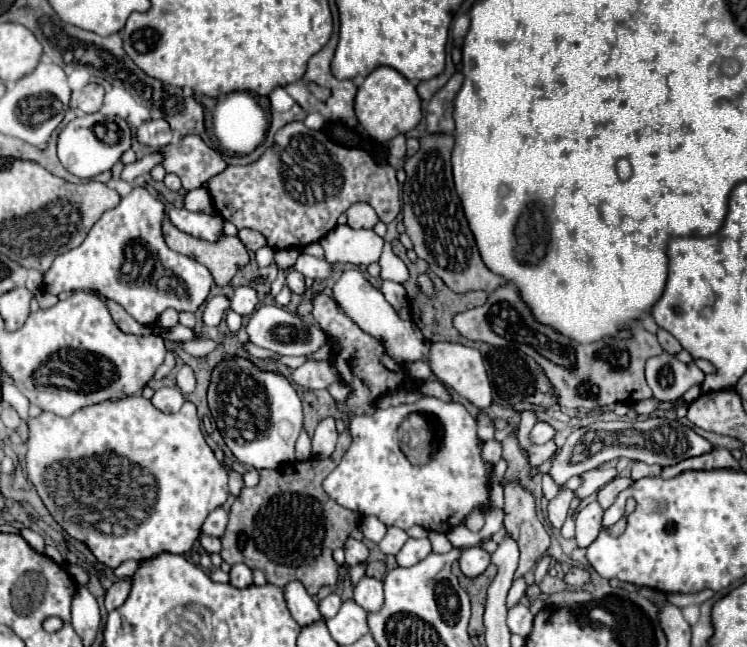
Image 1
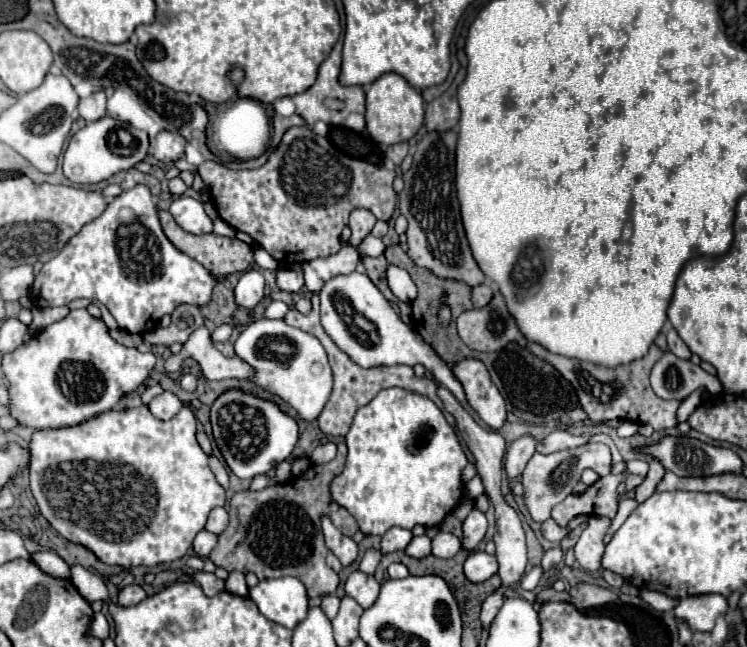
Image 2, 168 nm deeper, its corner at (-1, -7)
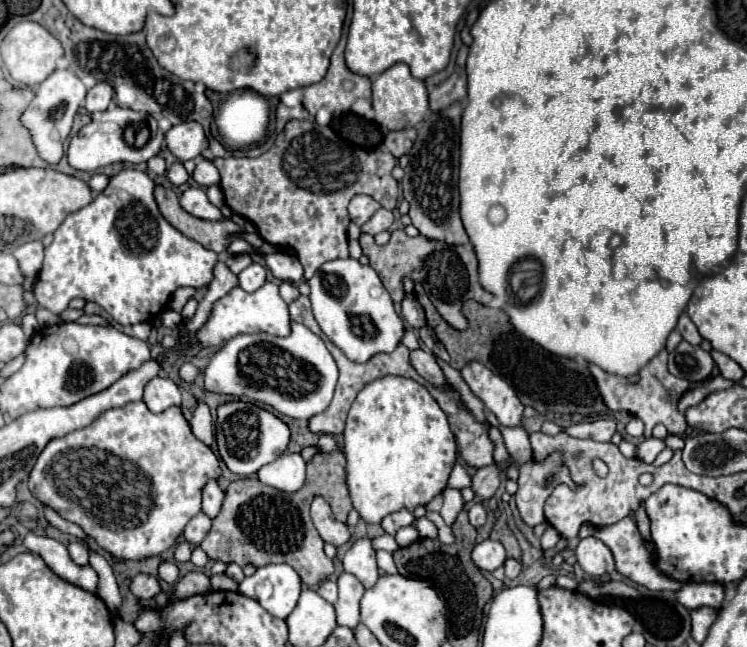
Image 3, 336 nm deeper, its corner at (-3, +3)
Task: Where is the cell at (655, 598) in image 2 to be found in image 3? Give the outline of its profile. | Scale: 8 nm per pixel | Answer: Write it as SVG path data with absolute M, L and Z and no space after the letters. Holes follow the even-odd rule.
M690 582L690 584L682 586L680 590L676 590L676 598L688 610L694 610L700 606L720 608L720 604L724 600L724 586L716 584L716 582L700 582L700 584Z

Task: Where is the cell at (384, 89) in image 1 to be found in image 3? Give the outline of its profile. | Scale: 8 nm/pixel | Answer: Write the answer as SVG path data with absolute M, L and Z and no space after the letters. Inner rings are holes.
M394 64L372 82L372 106L376 112L376 122L386 130L404 130L416 126L428 110L428 94L422 80L410 74L406 64Z

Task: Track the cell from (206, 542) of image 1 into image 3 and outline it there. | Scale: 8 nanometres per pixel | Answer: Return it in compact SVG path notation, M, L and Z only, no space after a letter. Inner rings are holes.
M200 512L198 516L194 516L194 518L188 522L188 526L186 526L186 530L184 530L184 538L186 538L190 544L198 546L198 544L204 540L204 536L208 534L210 528L212 528L212 520L210 520L204 512Z

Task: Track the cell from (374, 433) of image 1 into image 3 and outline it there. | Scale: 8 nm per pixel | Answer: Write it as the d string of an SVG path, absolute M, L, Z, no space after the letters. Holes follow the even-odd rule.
M384 376L370 382L354 400L346 430L344 430L344 456L346 456L346 482L350 498L360 518L368 524L380 524L384 516L396 510L414 510L416 506L426 506L434 496L438 496L450 478L456 464L456 440L448 426L446 414L440 410L438 402L430 392L412 378Z

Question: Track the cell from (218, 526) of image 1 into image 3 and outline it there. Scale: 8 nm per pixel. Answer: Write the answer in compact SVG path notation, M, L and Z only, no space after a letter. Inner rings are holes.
M210 480L202 490L202 512L210 518L216 518L222 502L224 502L224 492L220 490L216 480Z

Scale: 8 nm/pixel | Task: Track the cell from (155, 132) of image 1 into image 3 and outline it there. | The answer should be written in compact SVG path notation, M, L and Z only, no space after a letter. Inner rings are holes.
M182 122L166 132L166 146L180 162L186 162L196 158L208 142L198 122Z

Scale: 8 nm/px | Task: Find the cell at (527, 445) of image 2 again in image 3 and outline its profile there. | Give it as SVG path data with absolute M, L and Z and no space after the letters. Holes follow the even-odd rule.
M490 464L490 466L480 468L472 476L472 490L476 492L474 502L482 502L484 498L492 498L500 486L500 478L502 478L502 466L500 464Z

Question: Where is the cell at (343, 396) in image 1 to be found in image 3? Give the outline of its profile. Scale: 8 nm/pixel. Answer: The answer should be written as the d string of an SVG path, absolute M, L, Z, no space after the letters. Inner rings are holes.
M292 322L292 332L284 338L272 336L272 334L240 334L232 340L228 340L210 360L210 364L204 370L204 386L210 392L222 392L232 394L234 398L242 398L246 402L266 402L274 406L280 414L310 420L312 416L324 412L328 404L332 402L332 394L338 382L338 366L328 352L326 344L320 336L316 336L310 328L304 324Z

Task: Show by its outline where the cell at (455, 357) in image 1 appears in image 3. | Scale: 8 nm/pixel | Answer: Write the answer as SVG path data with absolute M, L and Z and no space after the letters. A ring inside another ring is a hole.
M476 360L468 362L460 372L470 390L484 402L502 426L520 426L524 406L504 378Z

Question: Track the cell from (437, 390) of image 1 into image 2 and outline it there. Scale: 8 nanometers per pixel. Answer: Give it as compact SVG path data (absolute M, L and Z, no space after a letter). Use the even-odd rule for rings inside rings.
M312 294L310 296L310 302L312 302L312 310L308 314L300 314L294 306L290 306L290 312L286 314L286 324L294 326L294 328L300 328L312 336L316 336L320 340L320 344L324 346L326 354L328 354L328 360L330 360L330 366L334 370L334 390L332 390L332 396L324 408L324 412L320 414L318 418L318 428L322 430L324 436L344 436L354 420L354 412L358 408L362 408L364 404L368 404L380 390L384 388L392 388L392 386L400 386L400 388L406 388L406 390L412 390L412 392L418 392L422 396L428 396L438 408L442 406L442 400L438 400L436 396L436 380L434 378L428 378L428 376L422 376L418 378L412 370L412 366L382 366L382 368L358 368L358 364L354 364L332 340L330 336L326 336L324 328L320 326L320 320L318 320L318 296Z

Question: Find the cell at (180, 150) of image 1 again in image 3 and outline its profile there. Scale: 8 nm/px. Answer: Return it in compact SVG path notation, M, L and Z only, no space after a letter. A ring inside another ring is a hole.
M202 160L200 164L196 164L196 170L194 170L192 178L194 178L200 186L214 186L214 184L220 182L218 170L216 170L208 160Z

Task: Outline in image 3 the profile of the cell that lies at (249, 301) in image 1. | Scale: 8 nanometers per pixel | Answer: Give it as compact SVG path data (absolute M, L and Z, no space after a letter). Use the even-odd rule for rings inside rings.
M252 262L248 268L244 268L240 274L238 274L238 280L240 280L240 288L246 290L246 292L254 292L258 290L260 286L264 286L266 282L266 268Z

